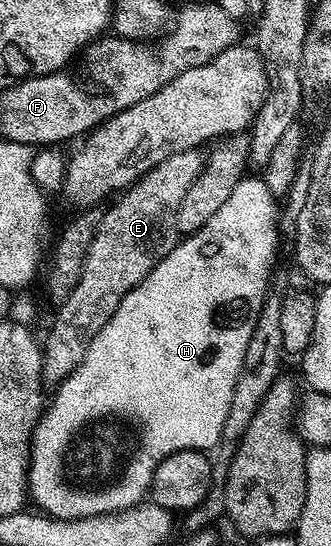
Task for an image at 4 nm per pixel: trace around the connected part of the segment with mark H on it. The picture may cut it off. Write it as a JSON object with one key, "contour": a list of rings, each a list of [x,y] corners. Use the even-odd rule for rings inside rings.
{"contour":[[[243,178],[228,194],[228,199],[222,203],[220,210],[200,226],[200,230],[183,235],[175,243],[172,251],[151,270],[148,278],[133,288],[120,306],[112,314],[112,318],[94,335],[86,357],[80,362],[78,369],[57,385],[54,402],[45,409],[38,424],[34,427],[34,439],[30,446],[30,478],[28,492],[39,504],[43,513],[55,518],[77,518],[79,516],[101,516],[103,512],[116,512],[119,508],[130,508],[139,503],[147,495],[152,474],[166,456],[174,452],[189,452],[191,450],[207,450],[213,447],[220,438],[224,420],[228,415],[229,403],[232,402],[233,388],[241,374],[245,351],[248,350],[249,339],[252,338],[258,315],[261,314],[270,288],[270,275],[274,272],[274,259],[278,256],[279,213],[280,204],[272,190],[268,190],[265,179],[250,180]],[[70,488],[86,488],[75,496],[69,496]]]}

